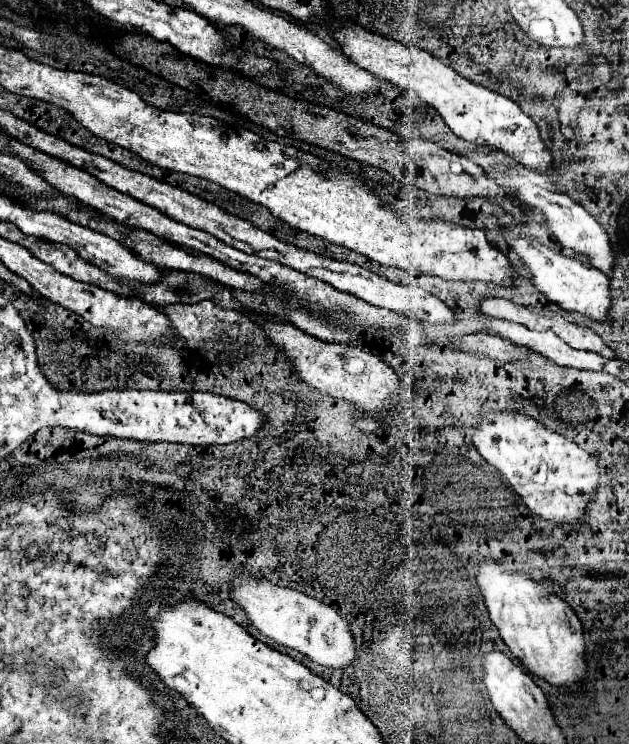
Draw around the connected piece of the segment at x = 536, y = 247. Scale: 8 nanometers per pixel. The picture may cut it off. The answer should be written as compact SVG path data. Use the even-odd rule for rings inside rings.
M502 228L502 234L508 242L508 246L512 248L514 254L518 254L518 258L528 266L528 270L534 274L534 282L536 288L550 300L556 302L558 306L562 306L566 312L574 312L586 320L604 324L610 320L610 306L612 306L612 292L610 292L610 278L600 272L600 270L592 270L586 268L582 262L562 256L558 250L548 248L544 244L540 244L534 238L520 238L514 236L512 232L508 232L506 228Z

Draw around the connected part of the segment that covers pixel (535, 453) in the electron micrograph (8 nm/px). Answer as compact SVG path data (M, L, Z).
M512 412L486 414L486 422L474 428L472 440L476 450L508 478L532 514L556 524L574 524L584 518L586 506L600 484L600 466L594 454L544 428L530 416L526 418Z

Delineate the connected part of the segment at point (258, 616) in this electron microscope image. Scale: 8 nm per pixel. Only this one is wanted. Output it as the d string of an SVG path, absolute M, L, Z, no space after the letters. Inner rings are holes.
M236 576L232 578L232 596L240 608L246 610L250 622L276 644L298 650L320 666L346 668L356 656L354 638L346 626L346 620L328 604L310 598L302 592L280 588L270 582L258 582L256 578Z

